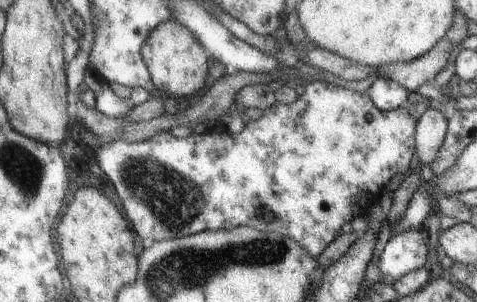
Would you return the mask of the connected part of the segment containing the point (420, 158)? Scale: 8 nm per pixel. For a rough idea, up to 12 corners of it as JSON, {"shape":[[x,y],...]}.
{"shape":[[433,103],[415,125],[415,162],[430,165],[445,138],[447,120]]}

